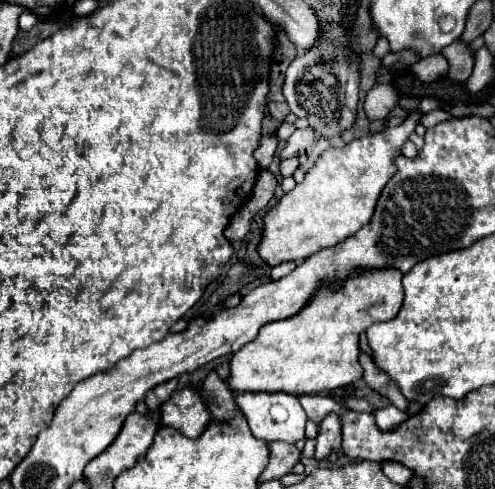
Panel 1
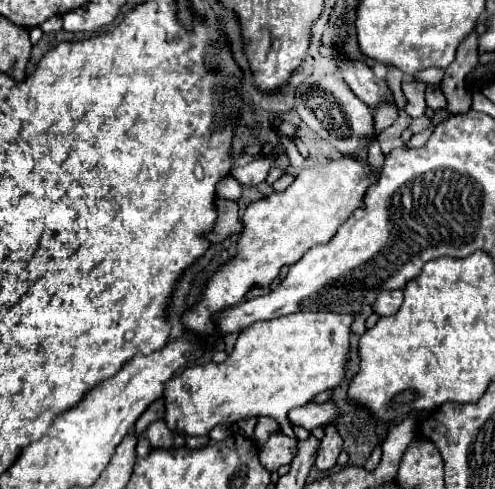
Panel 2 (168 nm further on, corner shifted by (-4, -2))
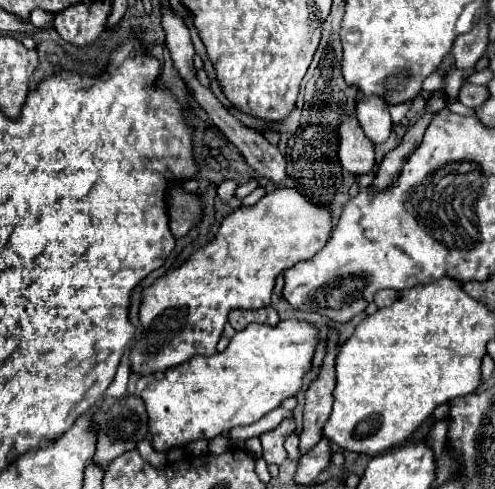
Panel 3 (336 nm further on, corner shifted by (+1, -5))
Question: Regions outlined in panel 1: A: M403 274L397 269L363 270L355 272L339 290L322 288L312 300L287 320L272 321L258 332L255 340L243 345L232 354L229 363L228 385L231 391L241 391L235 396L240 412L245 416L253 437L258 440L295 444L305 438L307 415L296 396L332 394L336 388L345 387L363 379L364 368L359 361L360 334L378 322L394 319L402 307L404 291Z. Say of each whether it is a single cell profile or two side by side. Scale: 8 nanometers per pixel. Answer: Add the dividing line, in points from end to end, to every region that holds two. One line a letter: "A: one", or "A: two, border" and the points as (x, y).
A: two, border (242, 392), (281, 391), (295, 396)

